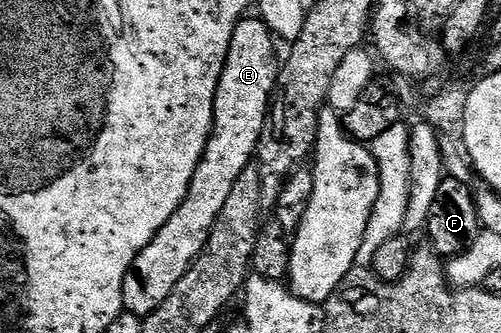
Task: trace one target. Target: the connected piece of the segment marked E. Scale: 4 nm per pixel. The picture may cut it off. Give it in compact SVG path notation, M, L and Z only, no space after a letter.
M245 16L235 26L229 56L217 84L211 138L207 141L202 160L197 164L187 198L179 205L177 212L169 216L155 239L136 256L125 276L123 308L126 313L146 316L165 304L169 292L177 288L185 272L212 241L210 230L233 184L256 157L275 84L279 80L280 63L275 62L276 36L259 16L251 17Z

